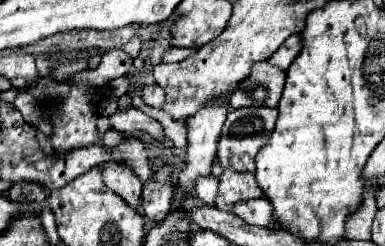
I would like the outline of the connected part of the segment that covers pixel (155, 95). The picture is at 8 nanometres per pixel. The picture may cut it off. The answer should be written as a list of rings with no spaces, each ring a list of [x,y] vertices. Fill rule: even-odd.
[[[151,84],[151,86],[143,86],[143,102],[147,106],[153,106],[153,108],[161,108],[163,102],[165,102],[165,92],[161,90],[161,86],[157,84]]]

